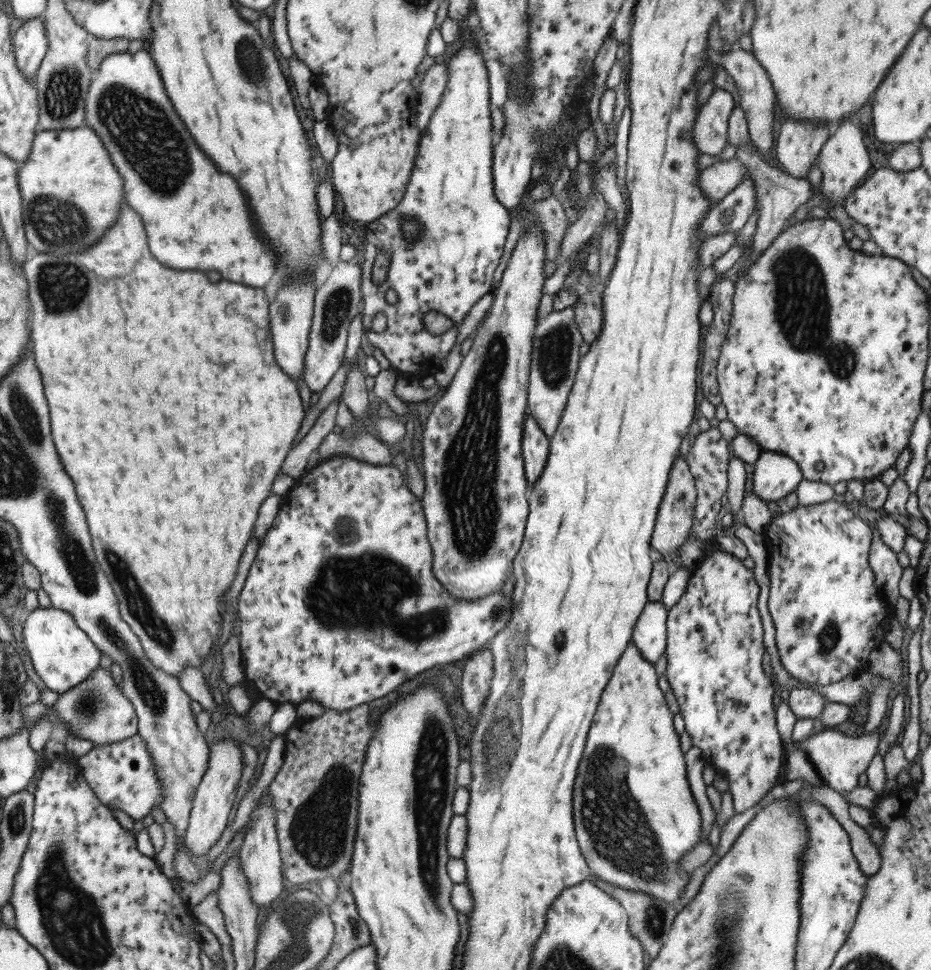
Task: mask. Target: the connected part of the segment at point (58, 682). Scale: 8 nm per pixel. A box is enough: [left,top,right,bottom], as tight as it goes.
[21,606,100,694]

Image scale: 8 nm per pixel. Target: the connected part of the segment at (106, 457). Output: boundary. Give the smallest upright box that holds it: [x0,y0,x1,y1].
[22,203,304,678]

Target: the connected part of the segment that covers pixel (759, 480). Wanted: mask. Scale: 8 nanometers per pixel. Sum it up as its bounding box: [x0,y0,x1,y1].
[751,451,802,502]

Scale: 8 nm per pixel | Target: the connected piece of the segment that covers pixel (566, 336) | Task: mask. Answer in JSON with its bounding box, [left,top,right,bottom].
[526,306,583,439]

